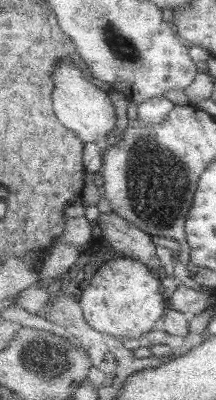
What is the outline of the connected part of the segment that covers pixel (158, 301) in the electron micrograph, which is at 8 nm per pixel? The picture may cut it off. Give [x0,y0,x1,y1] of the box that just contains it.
[80,255,169,339]

